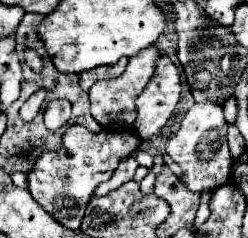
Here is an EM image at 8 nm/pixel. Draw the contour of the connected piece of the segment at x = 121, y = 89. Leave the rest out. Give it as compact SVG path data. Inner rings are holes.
M153 46L141 50L139 54L135 54L131 60L129 60L129 66L127 70L119 76L119 78L113 78L113 80L107 80L107 82L97 82L93 84L93 88L89 90L89 100L91 100L91 114L93 118L107 130L117 130L117 132L123 132L123 130L129 130L137 118L137 108L135 108L135 100L137 96L143 92L143 88L147 86L147 82L151 80L153 76L153 70L155 70L155 60L159 58L159 50L155 50Z

